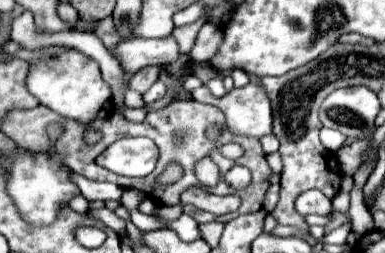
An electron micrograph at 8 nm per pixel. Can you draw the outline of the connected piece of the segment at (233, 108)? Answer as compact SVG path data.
M247 84L245 88L233 88L227 96L215 98L201 86L191 92L197 102L217 106L225 118L227 128L235 134L261 138L271 132L271 104L259 84Z

